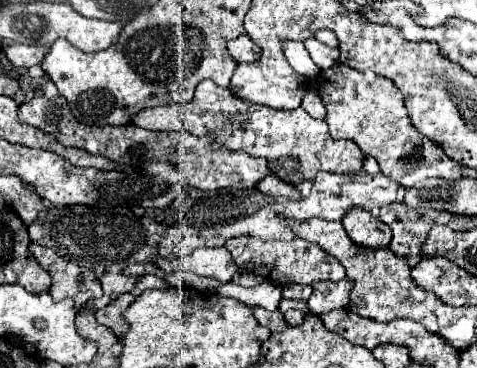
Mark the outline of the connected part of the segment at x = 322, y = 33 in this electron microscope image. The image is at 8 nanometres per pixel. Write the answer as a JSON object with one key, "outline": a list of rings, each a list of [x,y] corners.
{"outline":[[[322,28],[322,30],[318,30],[316,32],[316,36],[314,36],[318,42],[322,42],[322,44],[326,44],[326,46],[338,46],[338,38],[336,38],[336,34],[332,32],[332,30],[328,30],[328,28]]]}

